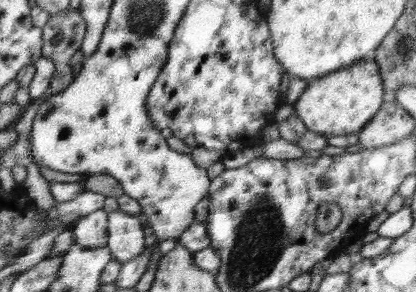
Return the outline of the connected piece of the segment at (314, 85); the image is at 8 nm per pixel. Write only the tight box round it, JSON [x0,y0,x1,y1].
[295,58,384,137]

